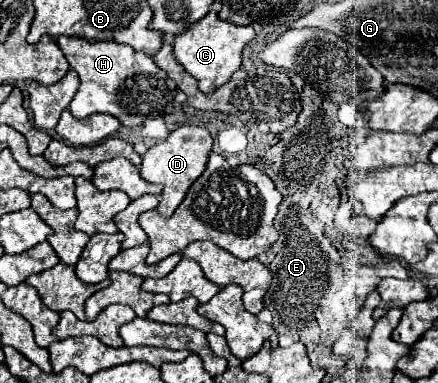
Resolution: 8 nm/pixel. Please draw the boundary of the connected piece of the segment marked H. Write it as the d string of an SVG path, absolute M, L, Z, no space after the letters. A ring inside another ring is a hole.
M59 36L57 44L69 66L79 74L81 86L69 106L75 118L87 118L97 112L111 114L127 128L141 126L145 118L165 116L173 110L175 82L145 52L133 52L129 46L115 42L87 42L83 38Z

